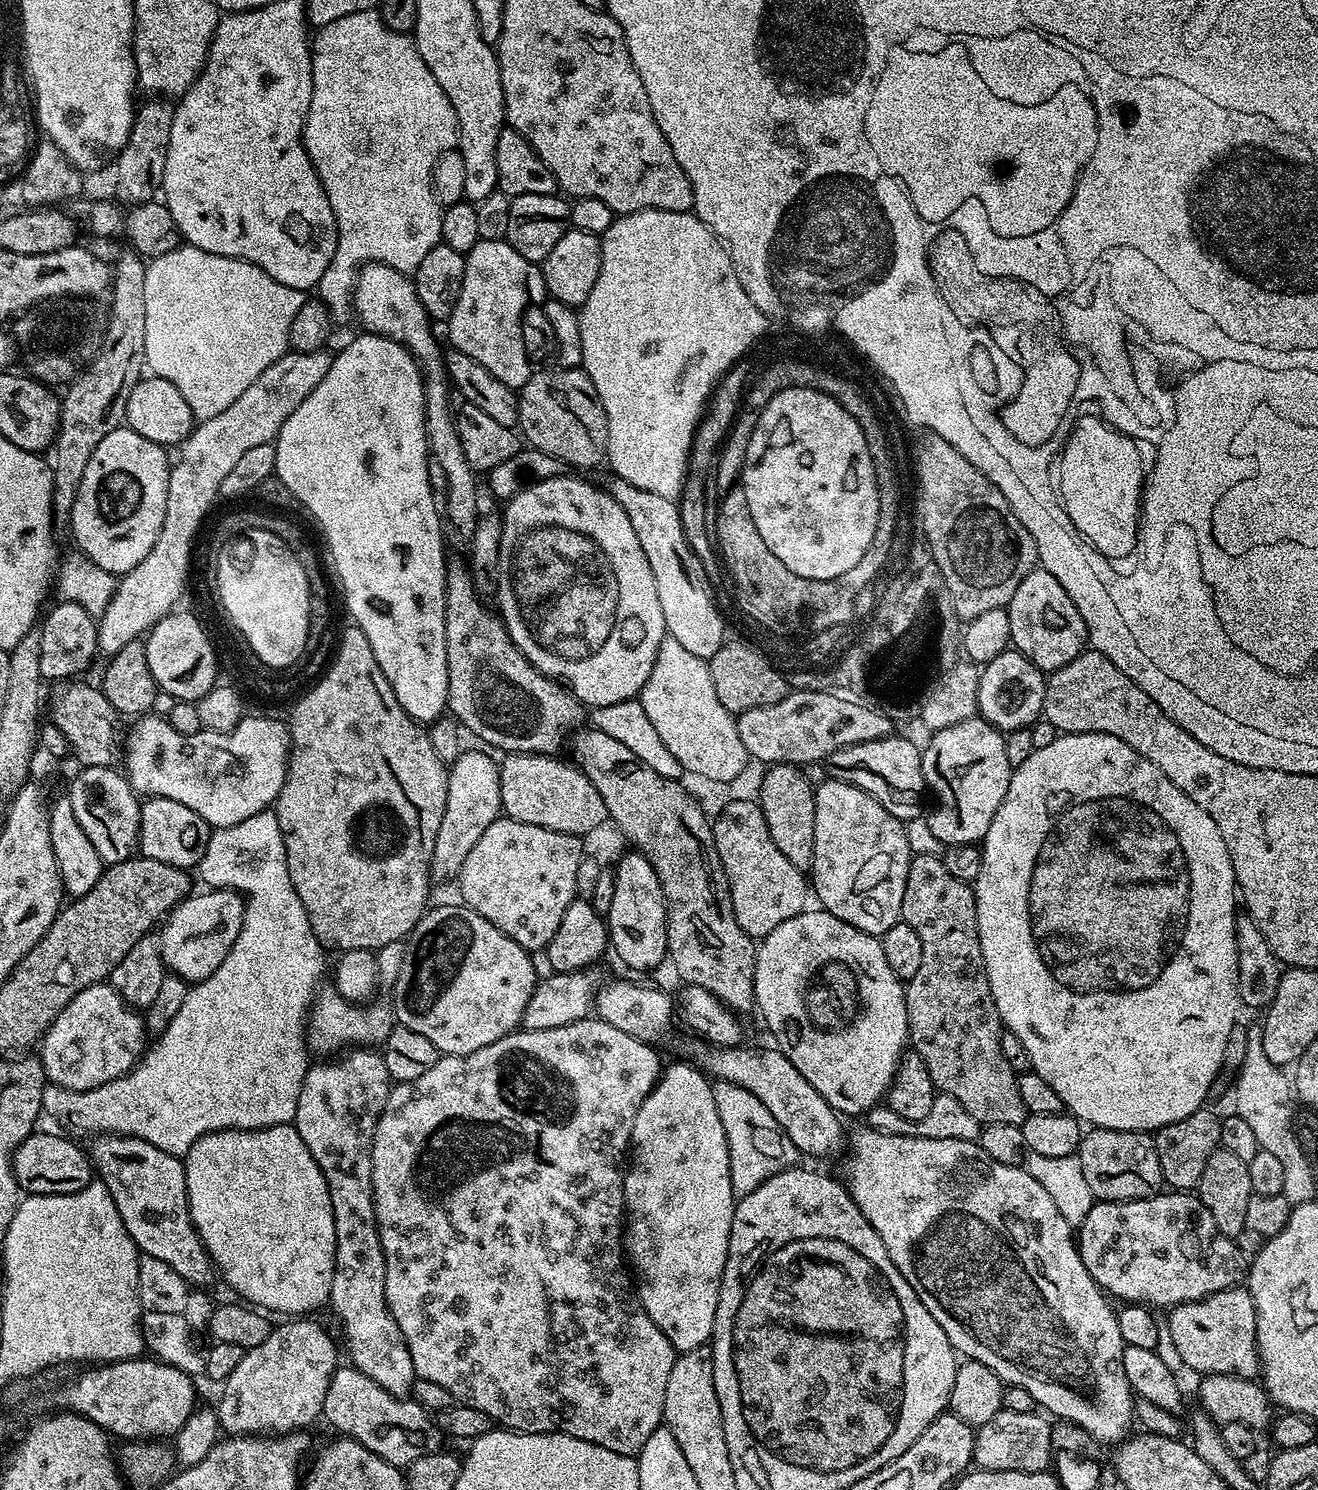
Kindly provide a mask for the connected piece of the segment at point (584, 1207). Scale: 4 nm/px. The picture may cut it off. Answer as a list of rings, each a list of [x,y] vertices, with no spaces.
[[[585,1018],[578,1022],[570,1022],[566,1026],[554,1026],[554,1030],[534,1030],[533,1032],[517,1030],[508,1036],[498,1038],[498,1042],[490,1042],[490,1046],[482,1046],[482,1050],[474,1050],[474,1054],[441,1055],[440,1060],[434,1062],[434,1066],[426,1070],[426,1074],[422,1074],[422,1078],[393,1083],[392,1093],[386,1098],[386,1106],[378,1118],[378,1126],[374,1130],[372,1139],[374,1210],[386,1262],[386,1302],[390,1306],[390,1314],[394,1314],[394,1322],[398,1322],[398,1330],[402,1330],[402,1338],[406,1338],[406,1346],[410,1350],[410,1358],[414,1362],[417,1377],[450,1390],[450,1394],[457,1402],[468,1404],[474,1410],[482,1410],[482,1414],[486,1414],[493,1422],[505,1429],[522,1432],[561,1432],[570,1434],[574,1438],[582,1438],[586,1442],[594,1442],[598,1446],[606,1446],[606,1450],[614,1450],[614,1454],[639,1457],[642,1446],[646,1446],[646,1438],[650,1438],[650,1434],[654,1434],[654,1430],[661,1427],[666,1402],[666,1382],[670,1378],[670,1366],[674,1366],[678,1353],[670,1342],[670,1338],[666,1338],[666,1334],[662,1334],[662,1330],[654,1326],[654,1322],[640,1304],[640,1297],[634,1291],[633,1277],[622,1255],[622,1221],[626,1216],[624,1211],[626,1157],[630,1152],[632,1127],[634,1118],[638,1114],[638,1106],[642,1106],[642,1102],[650,1094],[662,1071],[660,1056],[656,1051],[653,1045],[634,1038],[622,1030],[617,1030],[614,1026],[610,1026],[610,1022],[602,1022],[599,1018]]]

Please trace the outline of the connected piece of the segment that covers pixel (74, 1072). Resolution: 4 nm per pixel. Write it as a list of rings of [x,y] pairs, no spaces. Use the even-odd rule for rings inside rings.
[[[101,982],[82,990],[58,1014],[39,1045],[38,1055],[44,1064],[44,1075],[51,1083],[71,1092],[81,1092],[132,1071],[145,1051],[144,1036],[145,1017],[137,1009],[129,1008],[111,983]]]

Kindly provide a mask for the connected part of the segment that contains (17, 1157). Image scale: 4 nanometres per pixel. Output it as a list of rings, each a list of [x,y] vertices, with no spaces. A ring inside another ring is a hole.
[[[33,1131],[21,1142],[12,1159],[16,1181],[25,1193],[34,1196],[61,1196],[81,1192],[87,1184],[93,1183],[94,1165],[91,1155],[84,1152],[72,1140],[55,1136],[52,1132]]]

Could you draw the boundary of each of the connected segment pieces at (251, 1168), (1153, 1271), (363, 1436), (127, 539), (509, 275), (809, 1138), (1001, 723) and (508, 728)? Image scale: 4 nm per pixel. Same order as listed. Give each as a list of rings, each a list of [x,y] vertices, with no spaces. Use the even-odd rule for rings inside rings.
[[[279,1124],[269,1128],[250,1130],[226,1130],[211,1132],[198,1140],[183,1156],[186,1170],[186,1190],[190,1218],[198,1230],[200,1240],[206,1246],[208,1256],[212,1259],[215,1271],[237,1292],[241,1301],[255,1306],[265,1313],[285,1312],[288,1318],[300,1318],[312,1314],[315,1308],[327,1305],[330,1301],[330,1286],[334,1282],[334,1258],[336,1257],[336,1235],[334,1234],[334,1210],[330,1206],[330,1190],[326,1186],[326,1178],[322,1178],[322,1170],[318,1170],[318,1162],[306,1150],[306,1142],[302,1142],[302,1134],[292,1124]]]
[[[1164,1190],[1161,1191],[1160,1195],[1151,1196],[1145,1200],[1096,1200],[1090,1206],[1090,1214],[1086,1214],[1084,1221],[1078,1225],[1078,1247],[1082,1258],[1082,1266],[1086,1266],[1090,1278],[1094,1278],[1094,1282],[1099,1288],[1109,1297],[1115,1298],[1117,1296],[1120,1302],[1142,1304],[1151,1306],[1156,1310],[1161,1310],[1160,1308],[1171,1310],[1177,1304],[1205,1300],[1210,1294],[1237,1287],[1246,1272],[1246,1256],[1244,1260],[1244,1256],[1240,1253],[1240,1248],[1236,1244],[1239,1243],[1233,1237],[1222,1234],[1222,1230],[1218,1230],[1210,1210],[1206,1210],[1206,1206],[1200,1200],[1199,1195],[1189,1194],[1184,1190]]]
[[[351,1366],[337,1367],[330,1390],[326,1390],[322,1416],[340,1431],[337,1433],[341,1437],[358,1441],[366,1446],[366,1450],[378,1454],[378,1458],[401,1470],[418,1462],[418,1458],[439,1452],[442,1448],[440,1425],[434,1422],[425,1408],[410,1398],[401,1398],[382,1390],[374,1378],[366,1378],[362,1370]]]
[[[121,426],[114,429],[90,454],[90,462],[86,466],[86,474],[82,474],[82,486],[78,486],[78,498],[74,498],[70,525],[72,536],[81,553],[90,562],[102,566],[102,570],[113,574],[123,574],[134,570],[146,554],[150,554],[150,546],[158,538],[158,530],[162,530],[162,518],[166,514],[166,490],[170,471],[170,456],[163,447],[150,438],[142,438],[133,428]]]
[[[481,239],[464,257],[462,294],[458,294],[458,302],[446,321],[448,340],[452,343],[449,345],[455,351],[474,358],[474,362],[486,366],[486,370],[490,370],[498,382],[506,382],[506,386],[519,390],[534,371],[534,365],[528,361],[528,348],[524,345],[524,311],[531,300],[540,306],[545,299],[544,273],[540,264],[532,264],[522,258],[522,254],[518,254],[518,250],[514,250],[514,246],[510,246],[505,239]]]
[[[688,1039],[692,1040],[688,1040],[684,1044],[684,1052],[688,1055],[685,1057],[709,1077],[715,1078],[717,1081],[729,1080],[731,1084],[737,1084],[750,1090],[754,1094],[754,1098],[758,1098],[758,1102],[762,1102],[762,1106],[766,1106],[766,1110],[770,1110],[770,1114],[774,1114],[774,1122],[778,1122],[778,1126],[782,1126],[782,1130],[788,1135],[790,1142],[794,1142],[797,1153],[804,1155],[805,1152],[808,1156],[818,1158],[830,1156],[841,1148],[843,1140],[845,1143],[846,1132],[844,1136],[839,1113],[829,1106],[829,1103],[818,1094],[818,1090],[815,1090],[814,1086],[810,1086],[810,1082],[806,1082],[806,1078],[802,1078],[802,1074],[798,1074],[794,1062],[790,1062],[790,1058],[781,1054],[779,1048],[775,1046],[769,1046],[769,1048],[744,1048],[745,1046],[717,1048],[706,1040]]]
[[[1007,650],[979,669],[978,716],[1007,734],[1019,728],[1030,728],[1044,711],[1045,673],[1015,650]]]
[[[463,559],[451,561],[444,591],[447,711],[478,739],[501,748],[501,753],[536,752],[540,756],[559,753],[564,739],[566,744],[585,723],[585,705],[563,684],[542,674],[527,660],[522,650],[514,646],[503,620],[487,606],[475,592],[467,563]]]

